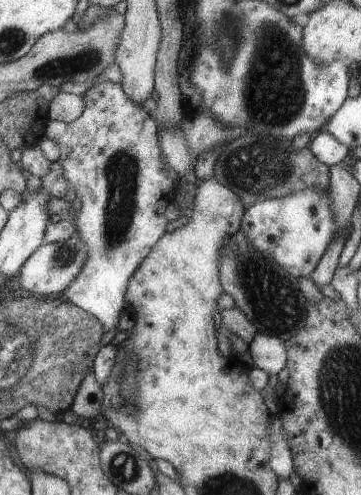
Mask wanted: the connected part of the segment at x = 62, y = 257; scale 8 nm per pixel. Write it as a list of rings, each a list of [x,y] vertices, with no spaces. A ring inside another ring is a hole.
[[[77,231],[65,241],[42,243],[20,269],[20,285],[25,292],[37,297],[59,297],[60,293],[80,275],[88,257],[89,248]]]

